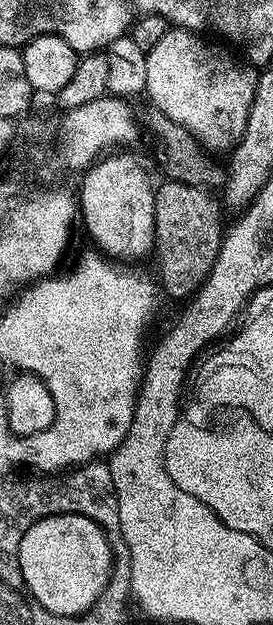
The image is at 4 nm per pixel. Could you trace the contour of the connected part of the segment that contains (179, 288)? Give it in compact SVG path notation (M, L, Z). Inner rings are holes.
M164 180L156 191L156 241L154 255L160 265L158 282L172 298L191 299L200 291L200 285L210 276L214 260L218 260L222 229L220 230L219 201L211 198L203 186Z

